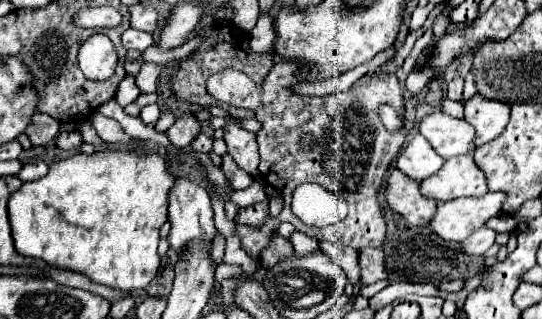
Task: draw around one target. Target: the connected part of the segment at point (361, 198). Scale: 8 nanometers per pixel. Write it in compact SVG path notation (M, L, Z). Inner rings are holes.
M277 62L261 86L257 86L247 74L239 70L221 70L207 80L207 92L215 100L255 110L257 120L261 124L261 130L257 132L257 144L261 154L259 172L263 180L273 188L281 190L285 198L285 208L277 218L267 218L267 222L257 228L235 226L235 232L241 240L241 248L259 262L261 250L269 246L281 222L291 222L299 232L305 232L307 236L319 240L325 238L327 242L343 242L351 248L367 248L367 246L379 248L387 234L385 216L379 204L379 188L383 186L389 164L399 154L405 142L405 132L403 130L397 134L387 132L377 116L377 108L379 104L387 102L397 110L401 110L403 114L399 80L395 76L377 76L367 86L359 86L359 82L355 82L349 90L329 94L323 98L291 94L289 86L297 82L299 78L295 78L295 66L291 66L289 62ZM305 132L315 136L317 146L313 150L301 152L299 136ZM303 182L321 184L329 192L343 196L349 204L349 218L341 220L341 224L323 228L319 232L315 232L315 228L307 228L305 224L301 224L301 220L297 220L291 210L291 198L295 188Z

